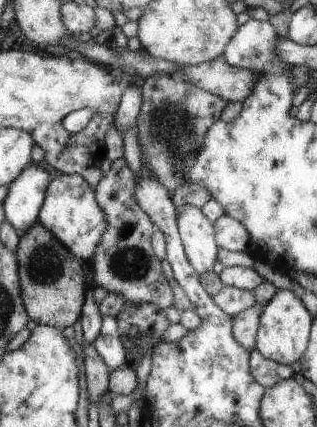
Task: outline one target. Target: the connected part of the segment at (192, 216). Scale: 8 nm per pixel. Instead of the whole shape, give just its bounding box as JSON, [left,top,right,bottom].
[175,203,219,275]

